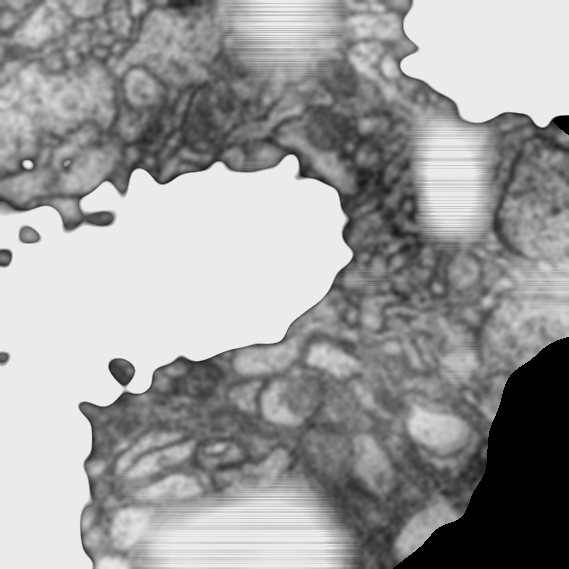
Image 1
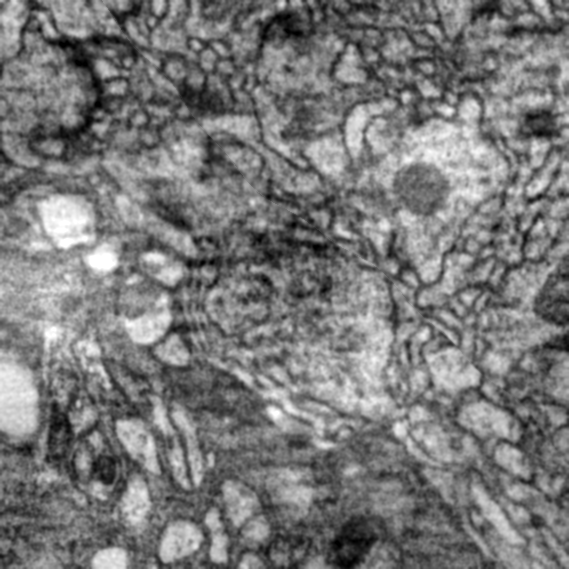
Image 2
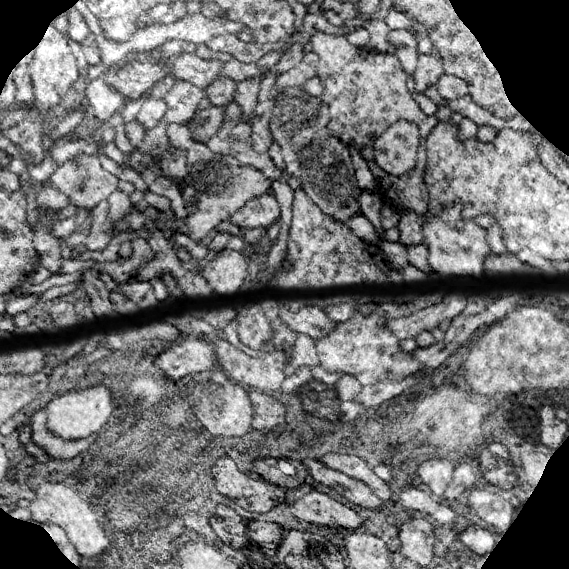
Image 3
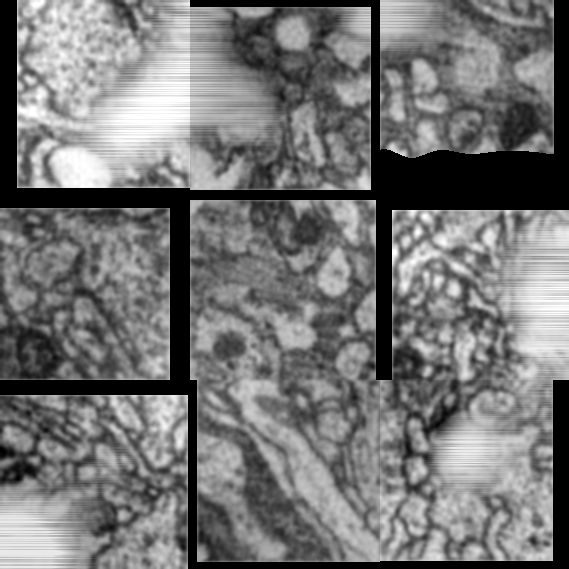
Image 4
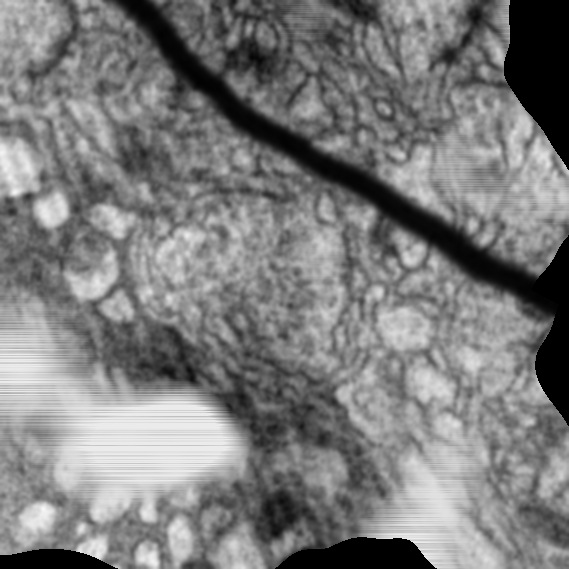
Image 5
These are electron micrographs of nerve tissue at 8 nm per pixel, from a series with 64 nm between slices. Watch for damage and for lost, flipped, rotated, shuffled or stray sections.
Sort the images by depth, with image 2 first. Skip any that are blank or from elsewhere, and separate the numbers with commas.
2, 5, 4, 3, 1

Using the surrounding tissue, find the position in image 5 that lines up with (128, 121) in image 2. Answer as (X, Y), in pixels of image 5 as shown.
(100, 56)

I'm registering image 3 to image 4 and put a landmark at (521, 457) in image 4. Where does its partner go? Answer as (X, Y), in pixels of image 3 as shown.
(454, 160)

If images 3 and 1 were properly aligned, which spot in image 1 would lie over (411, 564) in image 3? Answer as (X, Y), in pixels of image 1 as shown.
(89, 530)

